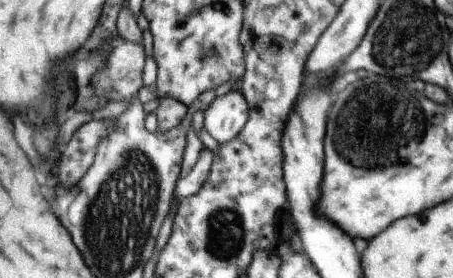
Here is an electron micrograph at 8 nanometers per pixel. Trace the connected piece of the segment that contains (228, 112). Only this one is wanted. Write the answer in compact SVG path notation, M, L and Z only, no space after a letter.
M237 91L215 97L205 111L204 129L218 144L235 140L244 131L251 114L244 93Z

